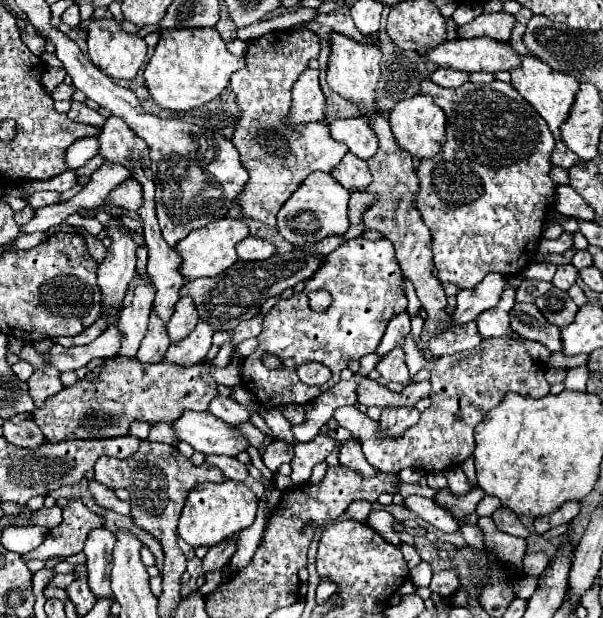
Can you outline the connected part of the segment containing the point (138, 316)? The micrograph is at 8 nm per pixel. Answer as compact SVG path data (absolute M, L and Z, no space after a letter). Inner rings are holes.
M135 276L135 280L129 284L129 292L125 296L125 310L121 312L121 348L117 356L135 358L137 348L147 332L147 322L153 306L153 284L151 280L141 280Z

